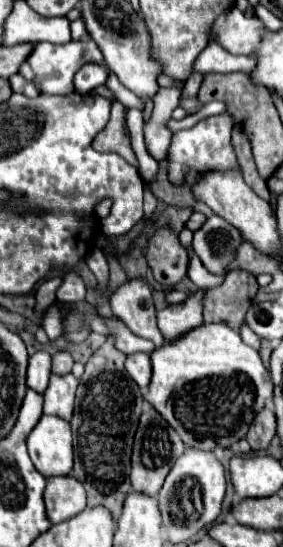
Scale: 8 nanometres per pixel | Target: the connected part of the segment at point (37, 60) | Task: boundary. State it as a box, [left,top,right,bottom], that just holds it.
[20,39,106,95]

